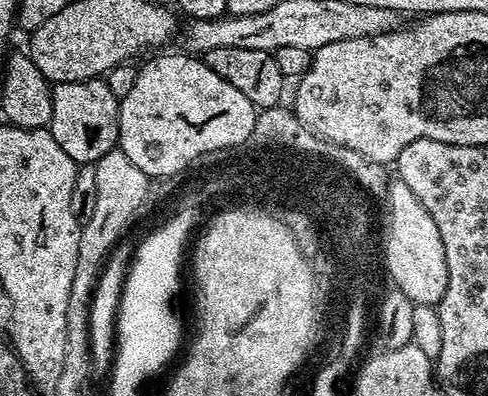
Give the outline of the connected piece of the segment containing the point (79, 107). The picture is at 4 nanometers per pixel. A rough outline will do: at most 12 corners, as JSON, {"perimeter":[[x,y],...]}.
{"perimeter":[[105,78],[53,84],[50,135],[79,165],[118,147]]}

